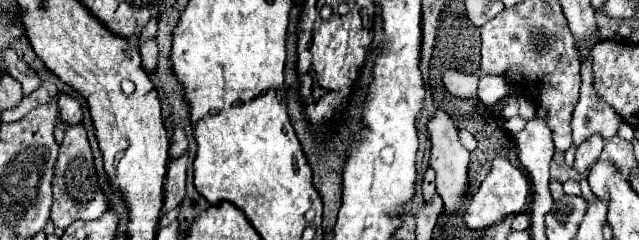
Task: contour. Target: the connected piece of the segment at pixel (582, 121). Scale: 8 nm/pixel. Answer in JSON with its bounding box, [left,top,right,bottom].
[571,56,621,146]

